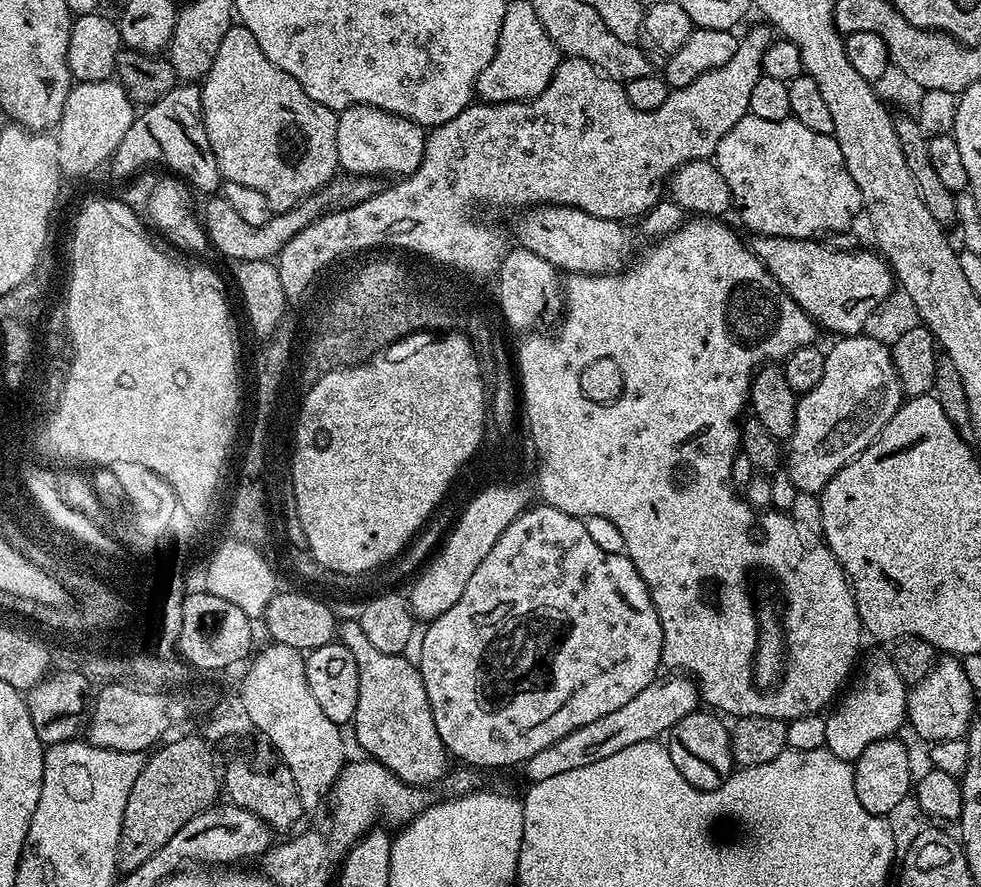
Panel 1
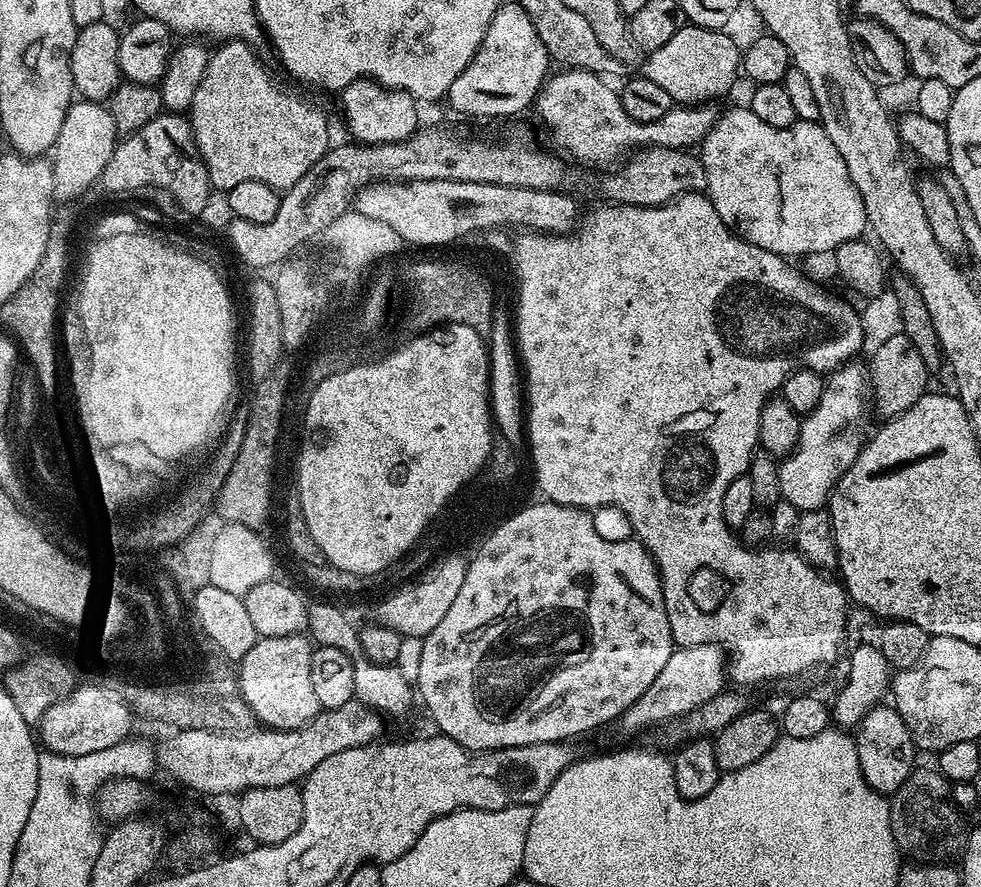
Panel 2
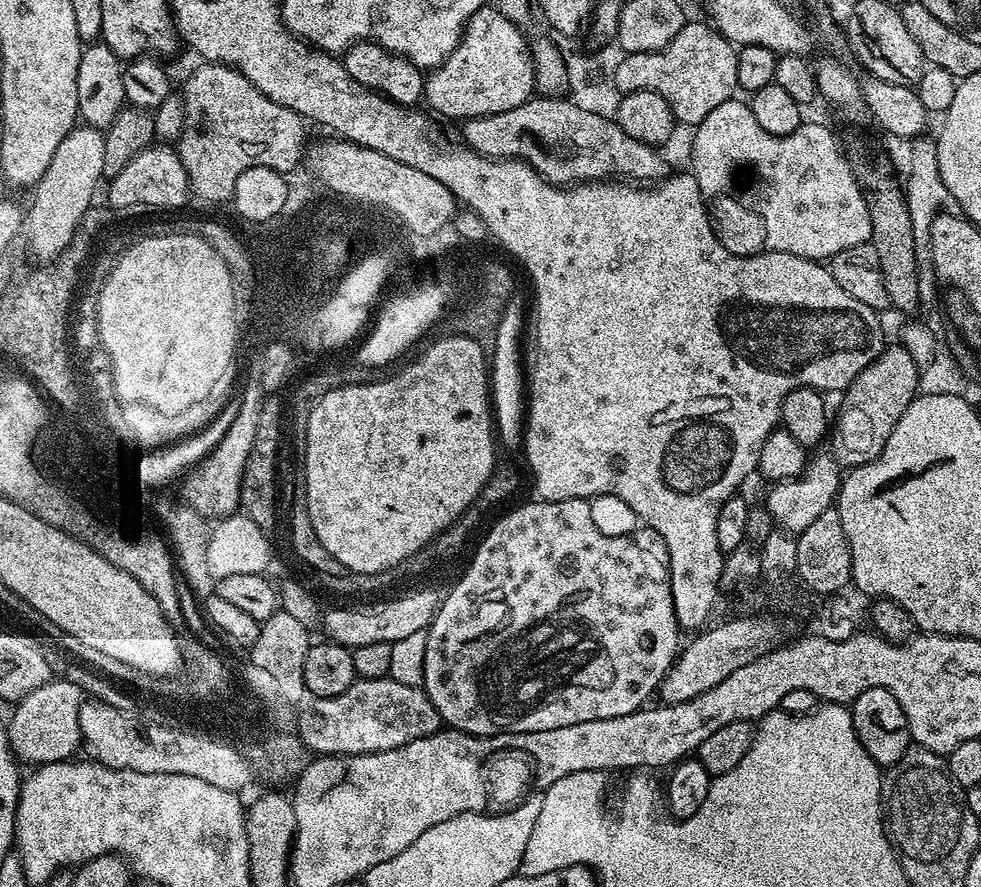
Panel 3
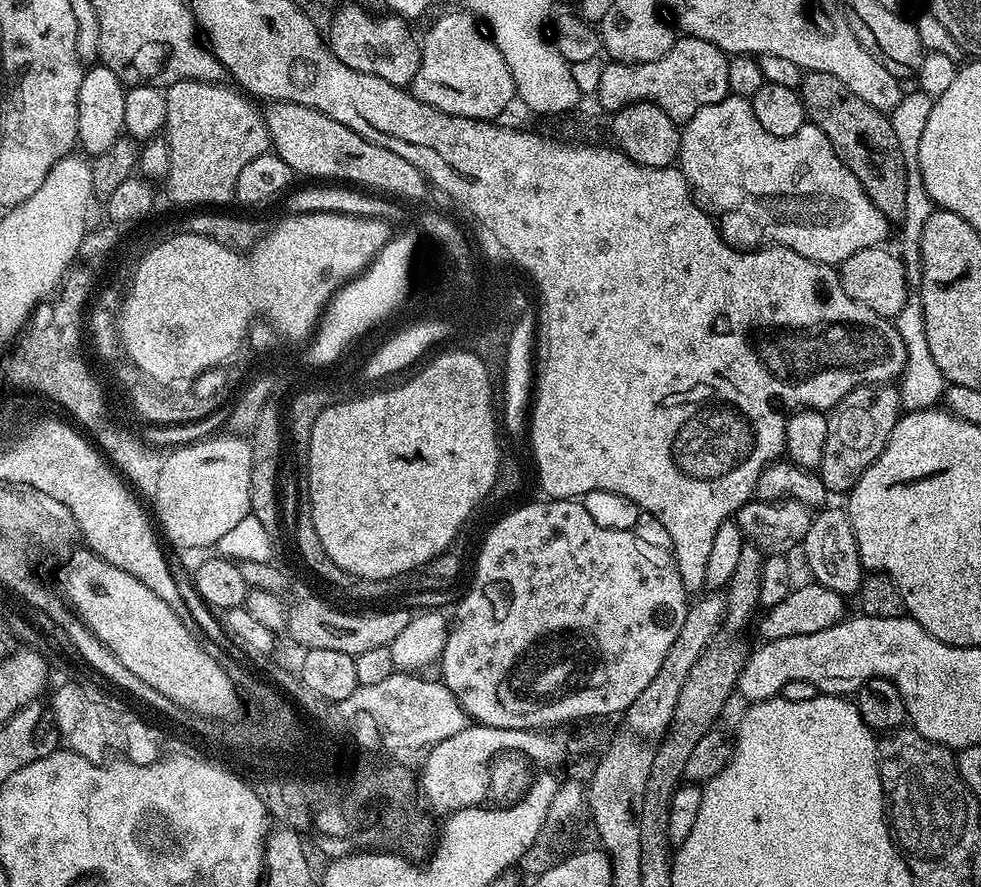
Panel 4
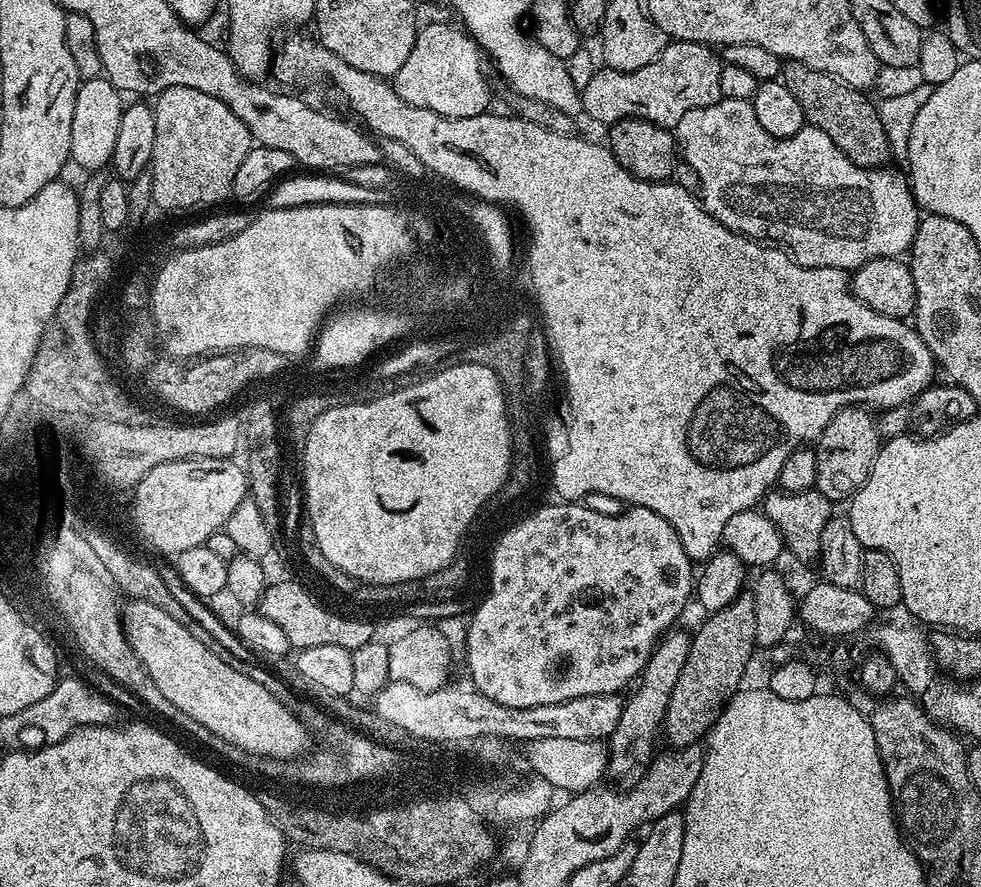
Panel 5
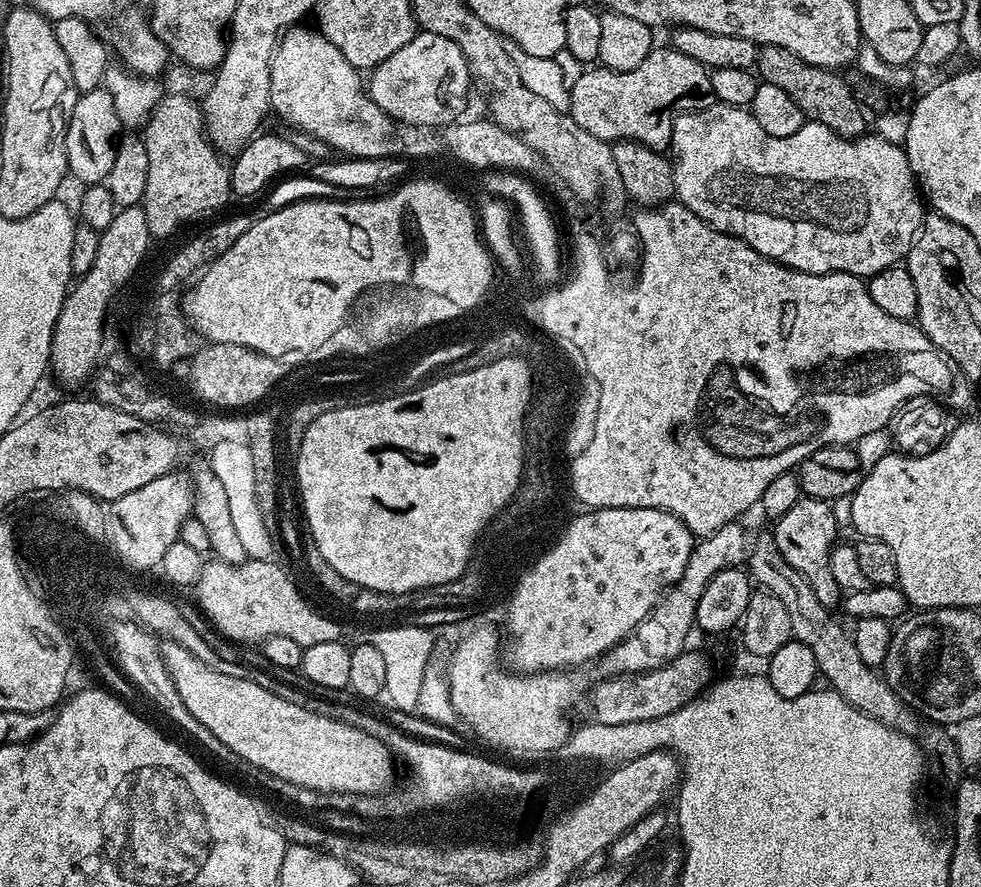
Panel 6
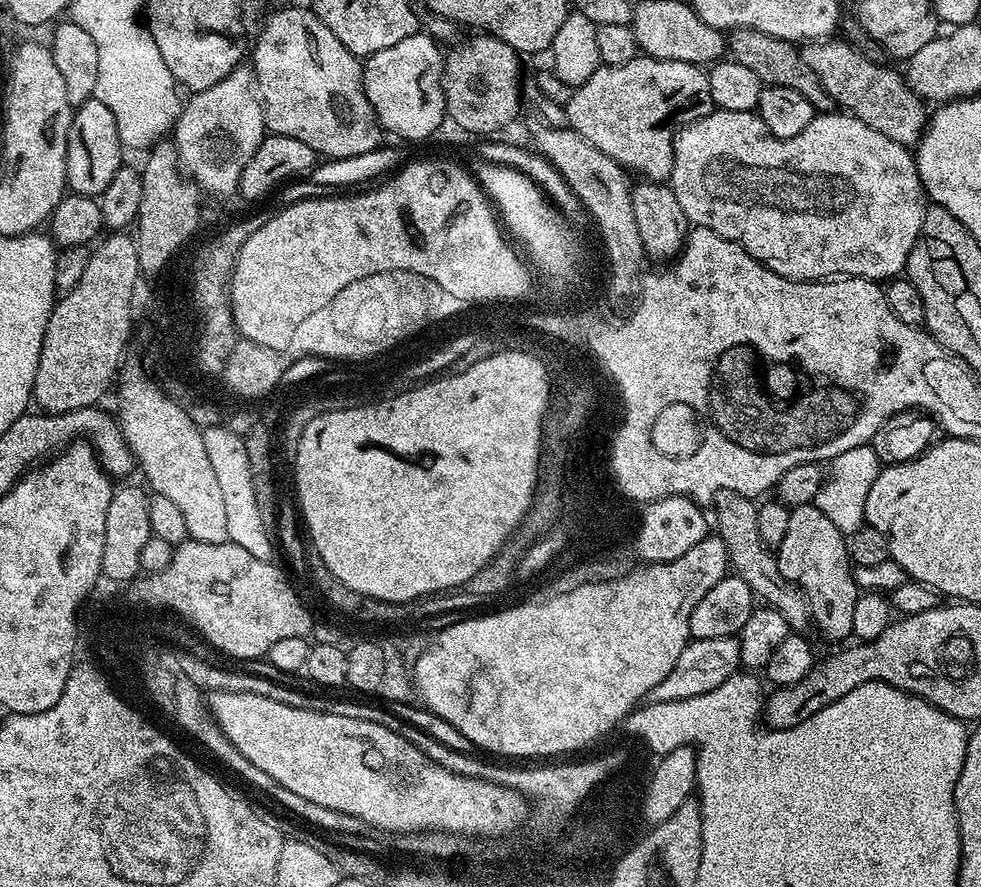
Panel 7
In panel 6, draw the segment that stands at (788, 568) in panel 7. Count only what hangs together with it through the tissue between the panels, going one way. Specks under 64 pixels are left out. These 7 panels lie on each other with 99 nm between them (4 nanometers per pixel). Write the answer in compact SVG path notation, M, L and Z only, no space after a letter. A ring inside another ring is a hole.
M801 498L786 514L776 521L774 535L778 550L782 550L782 558L798 570L810 582L814 594L818 594L818 602L822 602L829 610L841 603L842 590L838 582L834 582L834 573L830 570L830 554L833 544L837 543L838 525L832 513L832 504L826 500L810 500Z

